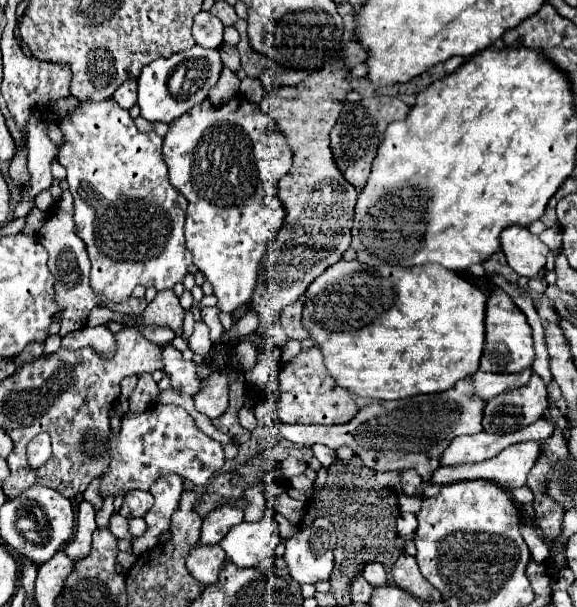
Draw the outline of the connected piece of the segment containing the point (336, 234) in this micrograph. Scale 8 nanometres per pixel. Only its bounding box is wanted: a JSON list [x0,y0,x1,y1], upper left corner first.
[251,59,357,335]

